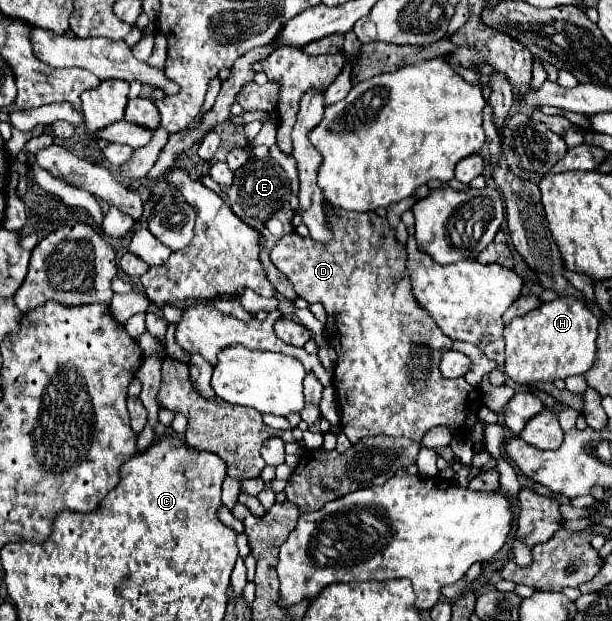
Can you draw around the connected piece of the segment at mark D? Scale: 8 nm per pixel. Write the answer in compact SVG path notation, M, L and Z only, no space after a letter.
M335 209L333 213L325 213L325 215L333 215L333 217L325 217L327 221L327 227L333 231L333 239L321 243L321 241L313 241L311 237L301 237L301 235L285 235L281 237L275 247L271 249L271 261L273 265L283 273L287 275L287 279L295 285L295 293L297 297L305 299L307 303L321 303L327 311L327 325L325 325L325 337L329 341L329 345L335 347L337 351L337 367L333 371L333 387L337 391L337 399L339 399L339 405L341 405L341 431L349 437L351 443L357 443L359 439L363 437L369 437L369 435L389 435L389 437L407 437L411 441L421 441L421 437L431 429L431 427L437 427L437 425L453 425L457 427L457 431L465 431L467 427L473 427L477 423L477 411L475 411L475 405L473 403L479 402L481 398L481 392L478 388L472 387L465 383L465 379L445 379L439 371L439 363L441 363L441 357L443 353L451 349L453 341L449 339L437 327L437 323L427 315L427 311L417 303L417 299L413 297L413 291L411 291L411 277L409 277L409 271L407 271L407 249L403 243L397 241L395 237L395 229L387 223L385 217L379 217L375 215L373 211L367 211L367 213L347 213L347 211L341 211L341 209Z

